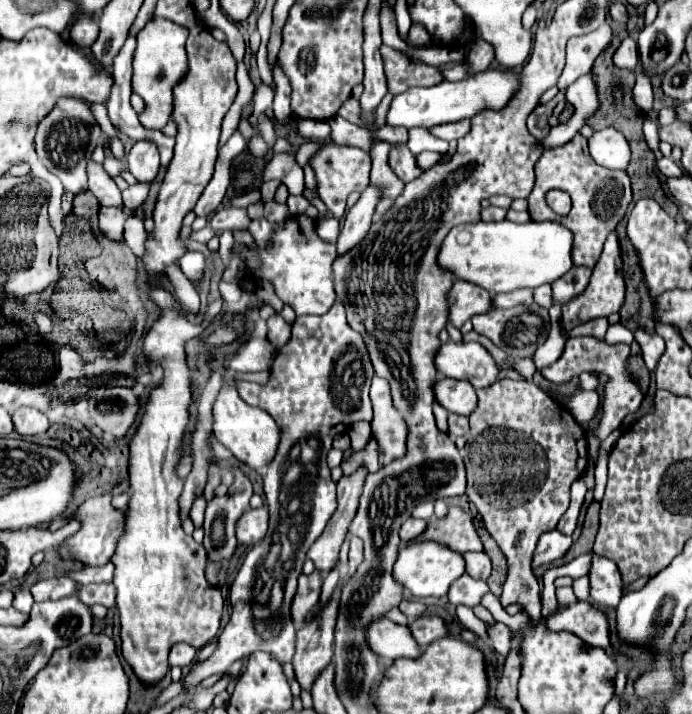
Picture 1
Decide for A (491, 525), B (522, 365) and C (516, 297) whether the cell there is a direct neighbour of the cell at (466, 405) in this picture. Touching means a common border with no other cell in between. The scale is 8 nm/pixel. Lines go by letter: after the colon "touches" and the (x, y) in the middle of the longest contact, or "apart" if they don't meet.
A: touches (475, 404)
B: apart
C: apart

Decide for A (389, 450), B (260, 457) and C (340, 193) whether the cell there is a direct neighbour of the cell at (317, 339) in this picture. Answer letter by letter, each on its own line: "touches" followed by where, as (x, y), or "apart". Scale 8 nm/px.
A: touches (370, 399)
B: touches (268, 414)
C: apart

